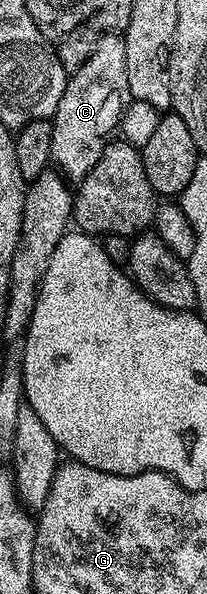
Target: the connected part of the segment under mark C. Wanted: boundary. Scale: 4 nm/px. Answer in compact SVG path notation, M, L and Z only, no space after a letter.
M116 32L103 35L97 38L88 57L71 71L62 100L58 100L56 115L50 119L54 128L52 162L69 183L79 184L90 168L98 164L102 152L117 133L129 101L124 39Z

